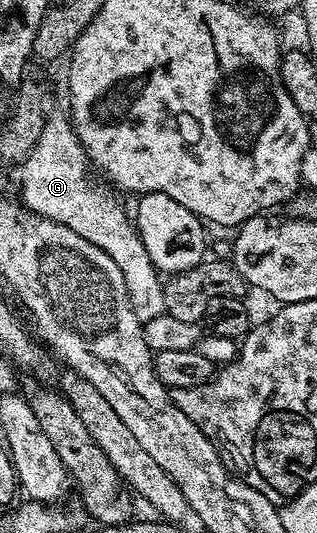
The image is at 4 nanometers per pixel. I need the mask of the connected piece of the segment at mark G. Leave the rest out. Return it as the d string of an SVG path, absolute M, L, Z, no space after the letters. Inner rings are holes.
M65 111L55 116L53 113L46 119L31 152L34 153L34 172L30 172L30 203L25 207L39 216L68 226L68 230L76 230L76 234L80 234L80 238L88 238L92 246L100 246L100 250L120 266L139 320L145 322L166 314L163 277L152 258L148 258L148 250L144 250L144 242L138 237L135 221L126 217L116 197L109 196L90 177L92 165L84 146L78 143L74 123Z

